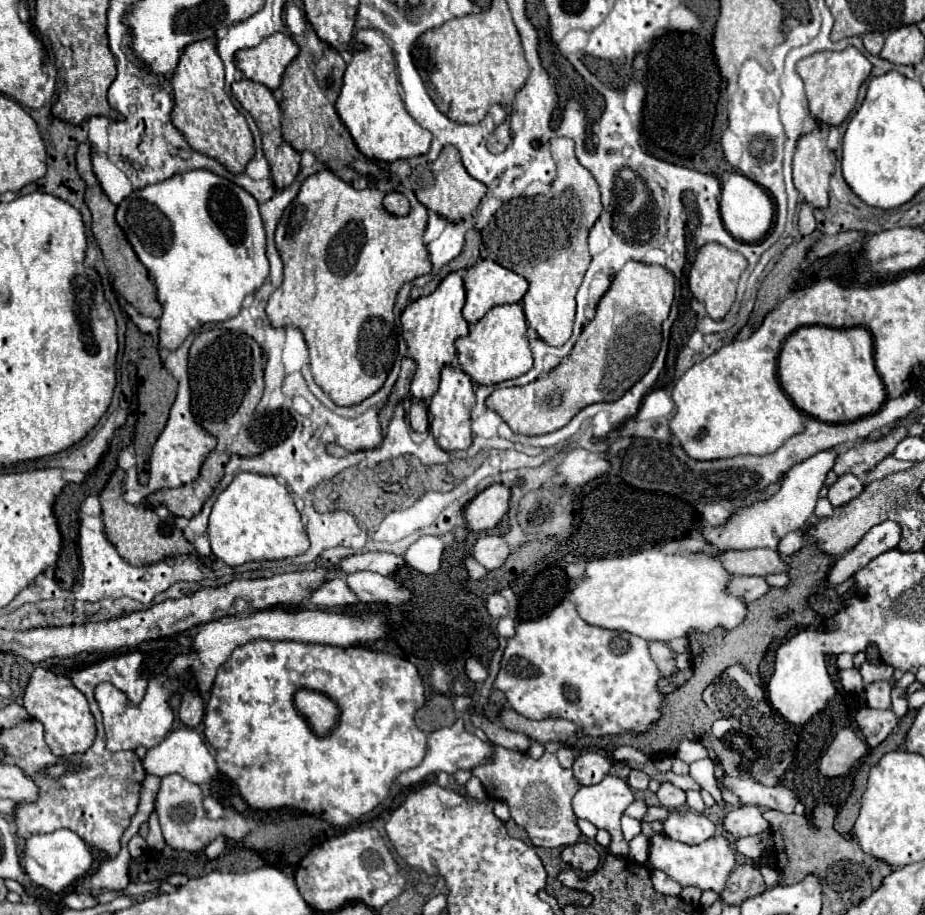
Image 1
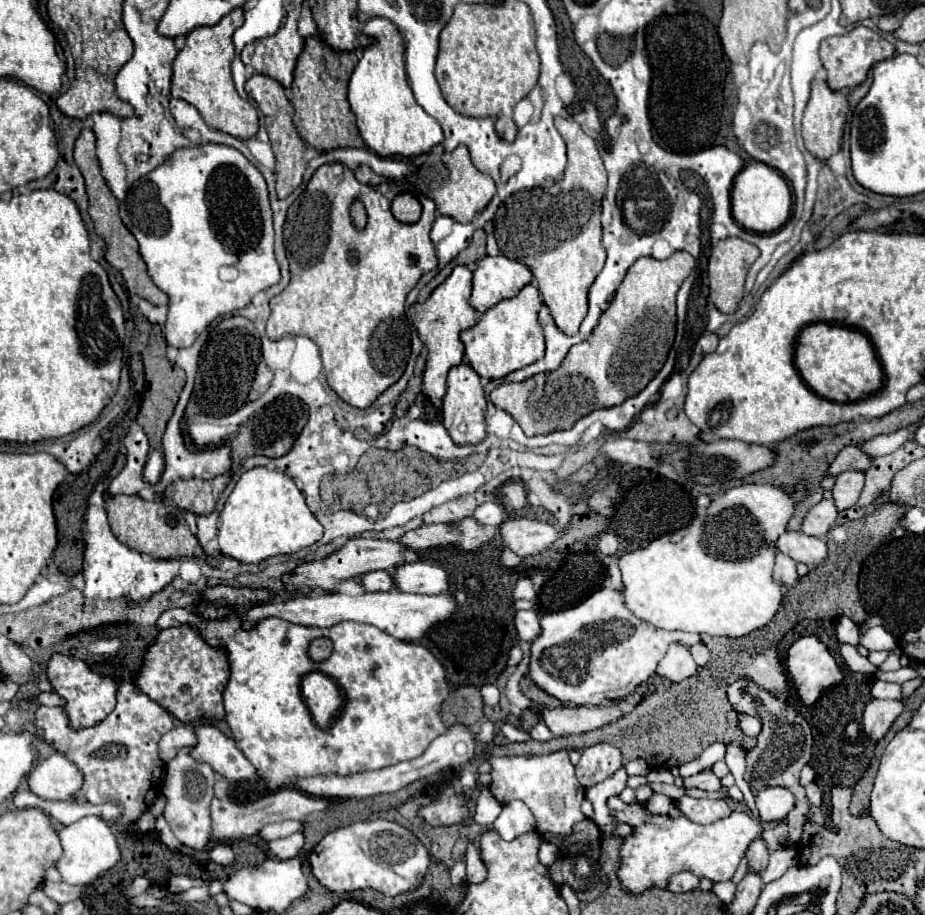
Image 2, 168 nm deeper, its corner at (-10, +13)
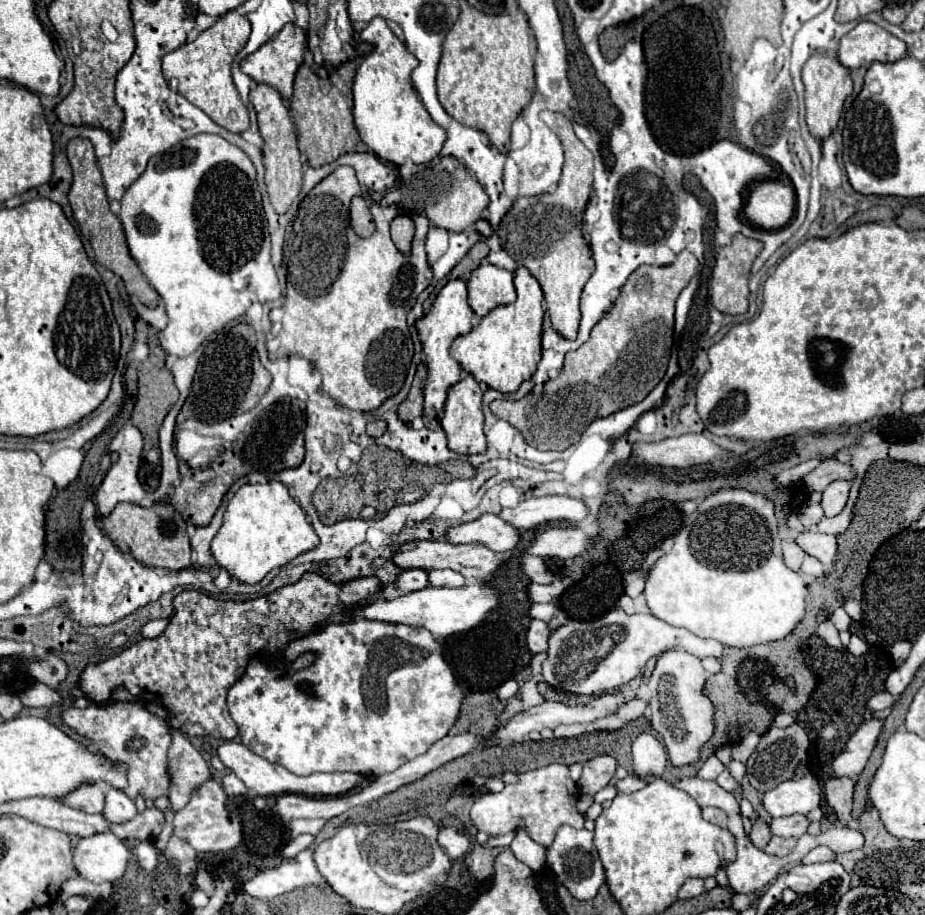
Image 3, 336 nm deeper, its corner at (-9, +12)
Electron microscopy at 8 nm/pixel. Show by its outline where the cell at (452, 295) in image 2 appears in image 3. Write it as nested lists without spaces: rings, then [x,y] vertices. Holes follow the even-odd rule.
[[[456,278],[450,280],[436,296],[430,312],[426,316],[422,316],[420,320],[416,320],[416,330],[426,354],[426,366],[428,366],[428,378],[426,378],[426,386],[424,386],[424,414],[430,418],[438,418],[438,414],[444,408],[446,402],[446,392],[452,384],[456,384],[462,378],[462,368],[460,364],[450,356],[450,344],[456,336],[460,334],[468,334],[472,330],[472,308],[466,302],[466,282]]]

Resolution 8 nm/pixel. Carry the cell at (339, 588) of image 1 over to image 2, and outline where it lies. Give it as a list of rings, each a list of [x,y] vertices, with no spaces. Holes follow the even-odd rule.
[[[371,571],[363,575],[363,587],[365,591],[391,591],[395,583],[391,583],[389,571]]]

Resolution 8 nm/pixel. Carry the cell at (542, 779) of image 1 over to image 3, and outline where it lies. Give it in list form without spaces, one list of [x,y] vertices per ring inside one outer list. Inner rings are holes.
[[[548,764],[536,772],[518,774],[518,782],[506,784],[502,792],[488,792],[478,796],[470,810],[470,818],[474,826],[486,834],[506,834],[516,826],[526,824],[538,844],[550,846],[556,840],[556,830],[560,826],[570,824],[574,828],[584,828],[584,816],[576,810],[578,796],[580,792],[576,792],[576,782],[570,778],[568,766]]]

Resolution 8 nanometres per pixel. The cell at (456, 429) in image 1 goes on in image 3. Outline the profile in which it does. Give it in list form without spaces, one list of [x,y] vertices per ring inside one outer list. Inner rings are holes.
[[[464,376],[448,390],[444,416],[440,420],[444,432],[448,434],[448,448],[458,454],[478,454],[486,450],[486,436],[482,432],[484,412],[482,412],[482,390],[474,376]]]

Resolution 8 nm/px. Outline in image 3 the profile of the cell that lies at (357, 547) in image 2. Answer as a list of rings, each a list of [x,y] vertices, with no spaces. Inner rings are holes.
[[[414,540],[414,542],[406,542],[402,544],[396,554],[392,556],[392,562],[402,568],[402,570],[410,570],[410,568],[424,568],[424,570],[444,570],[450,568],[458,574],[462,574],[464,578],[478,578],[478,580],[486,580],[494,574],[494,570],[498,568],[500,560],[504,554],[494,554],[490,552],[486,546],[482,544],[464,544],[464,546],[452,546],[446,542],[438,542],[438,540]]]

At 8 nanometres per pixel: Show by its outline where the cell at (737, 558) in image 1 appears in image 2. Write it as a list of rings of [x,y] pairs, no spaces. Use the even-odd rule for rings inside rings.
[[[785,531],[777,541],[777,549],[781,553],[793,557],[795,561],[805,563],[811,569],[815,569],[827,557],[825,539],[811,537],[811,535],[805,535],[801,531],[797,531],[797,533]]]

